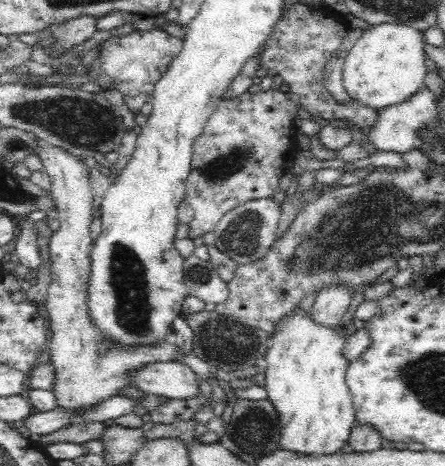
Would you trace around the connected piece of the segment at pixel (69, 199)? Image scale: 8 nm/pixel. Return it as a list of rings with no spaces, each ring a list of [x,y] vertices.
[[[45,143],[36,151],[49,174],[50,192],[56,201],[57,219],[60,229],[50,237],[48,248],[52,261],[52,278],[46,297],[51,330],[51,364],[55,368],[53,394],[57,406],[75,412],[87,410],[102,403],[109,396],[119,394],[118,389],[128,385],[128,374],[132,368],[143,364],[176,361],[179,348],[172,340],[161,340],[151,345],[123,345],[106,339],[106,335],[94,324],[88,307],[88,285],[91,275],[90,253],[93,245],[91,225],[93,193],[89,186],[88,169],[84,161],[71,156],[65,150]]]

